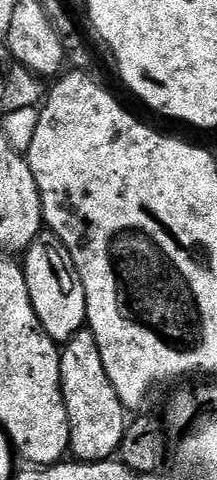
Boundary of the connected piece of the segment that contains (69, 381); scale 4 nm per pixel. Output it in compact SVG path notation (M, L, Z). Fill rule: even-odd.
M89 327L77 331L77 335L62 346L59 366L65 411L69 415L70 452L81 461L112 460L120 452L125 439L129 411L121 399L117 399L113 383L109 383L109 375L105 375L105 363L101 363L101 351Z

